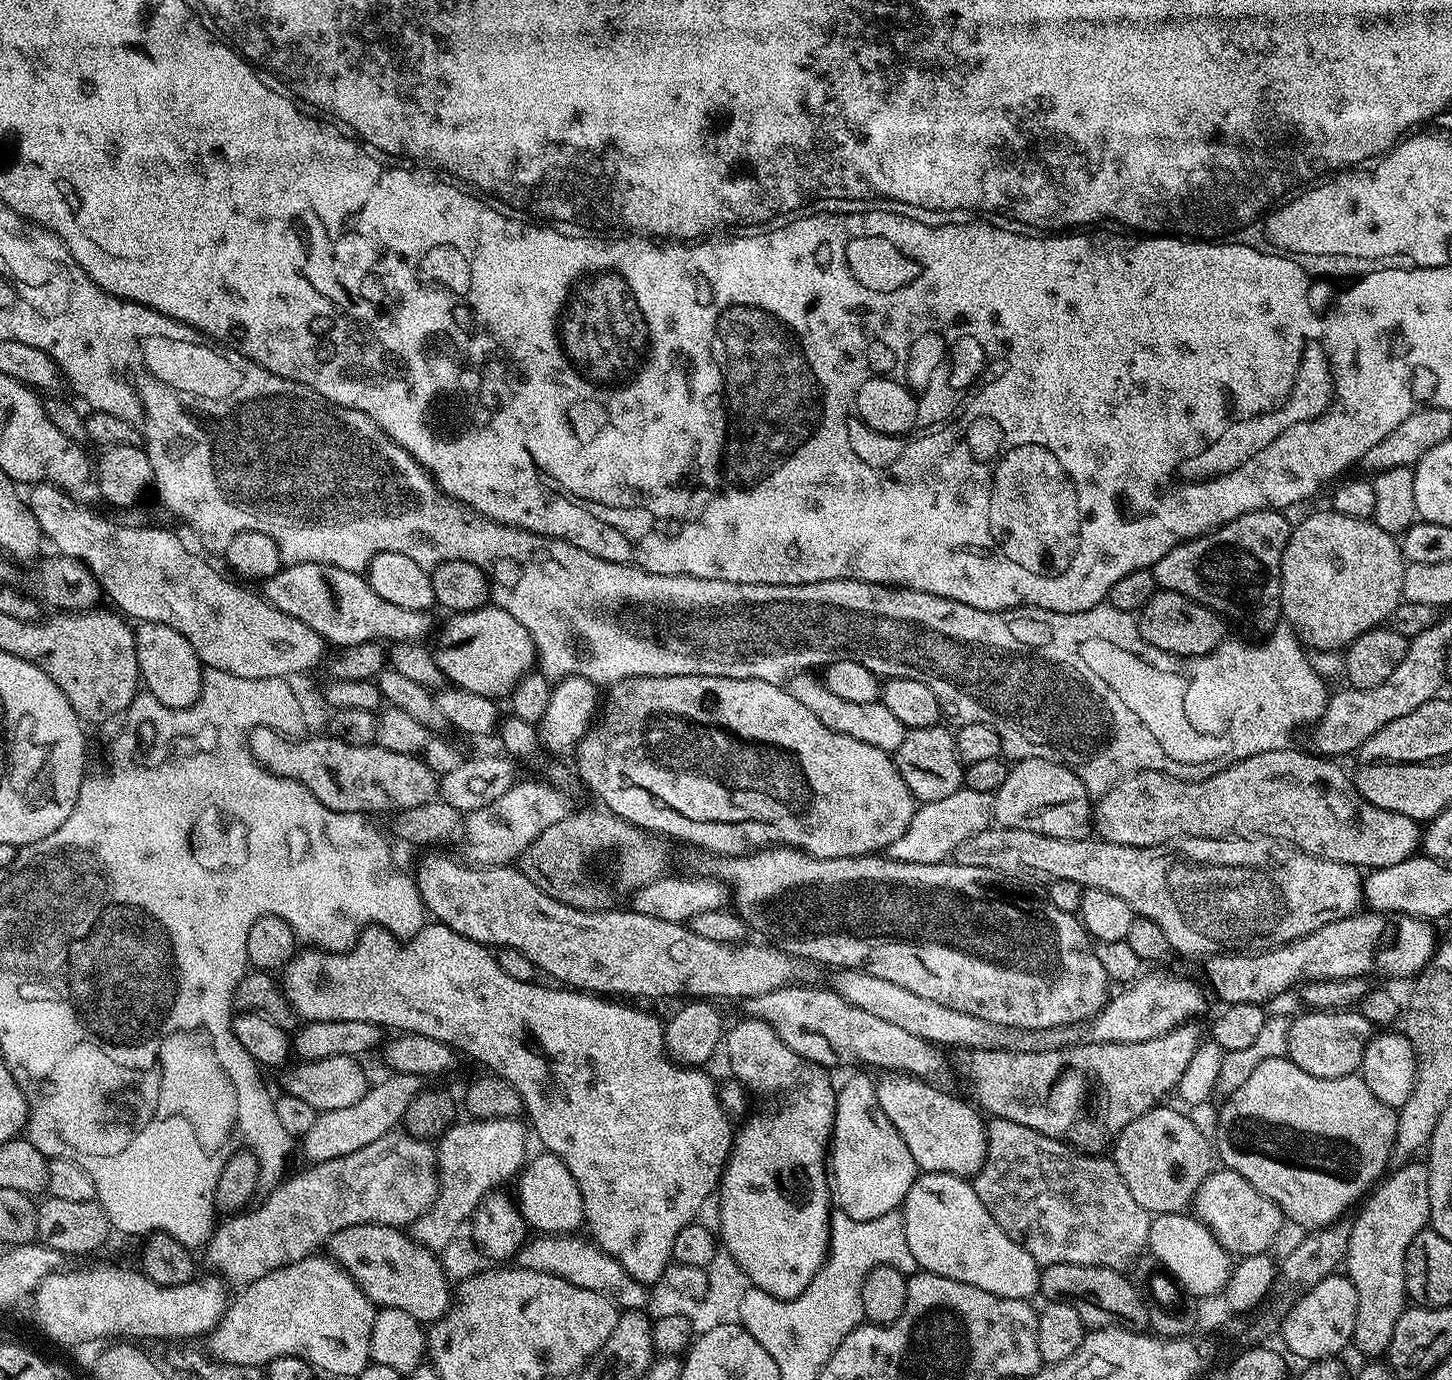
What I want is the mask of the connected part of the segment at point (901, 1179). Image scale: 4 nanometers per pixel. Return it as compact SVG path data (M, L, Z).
M852 1076L844 1085L839 1085L836 1093L836 1117L830 1141L830 1192L834 1197L835 1207L855 1220L882 1218L882 1214L895 1212L903 1205L917 1175L914 1157L910 1150L906 1150L902 1134L894 1130L894 1122L890 1122L890 1118L882 1114L882 1106L878 1106L876 1080L868 1076Z

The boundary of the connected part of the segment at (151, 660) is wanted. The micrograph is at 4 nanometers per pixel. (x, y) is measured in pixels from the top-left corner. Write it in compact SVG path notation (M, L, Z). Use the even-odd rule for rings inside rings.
M140 622L134 631L140 678L143 687L148 687L147 695L167 708L189 708L200 697L205 673L198 654L194 654L194 646L168 624Z

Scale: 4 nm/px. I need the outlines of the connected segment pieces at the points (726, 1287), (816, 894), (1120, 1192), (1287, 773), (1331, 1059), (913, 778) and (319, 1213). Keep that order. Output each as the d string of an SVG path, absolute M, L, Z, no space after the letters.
M720 1250L707 1266L707 1292L700 1301L688 1300L663 1282L649 1289L647 1315L658 1317L686 1317L691 1322L693 1333L700 1335L717 1326L739 1323L743 1295L749 1290L748 1276L734 1262L731 1255Z
M783 846L762 848L747 856L716 856L713 861L711 875L728 885L730 900L736 915L750 921L751 927L755 931L757 928L764 935L761 937L765 941L774 942L775 947L801 961L813 960L816 964L829 964L832 970L853 968L856 972L868 972L874 978L882 978L886 982L906 986L906 990L911 990L921 998L930 998L930 1002L942 1002L942 1006L950 1006L950 1010L962 1010L966 1014L972 1014L974 1018L986 1018L986 1022L1026 1030L1085 1023L1093 1016L1097 1016L1110 999L1108 975L1106 970L1102 970L1102 962L1098 962L1092 937L1079 919L1073 913L1058 910L1058 906L1051 904L1041 893L1040 896L1036 893L1039 891L1029 890L1024 886L1010 886L1009 881L991 875L978 866L962 866L955 862L932 865L910 864L885 858L880 854L823 860L808 856L805 852L797 851L796 848Z
M992 1118L986 1127L986 1158L970 1183L982 1206L990 1210L990 1218L994 1218L1036 1264L1077 1264L1124 1270L1145 1255L1152 1216L1138 1206L1130 1190L1126 1190L1126 1182L1122 1182L1118 1174L1115 1160L1078 1152L1069 1144L1030 1130L1030 1126L1018 1126L1018 1122Z
M1296 746L1270 750L1262 754L1254 754L1250 758L1240 760L1236 764L1231 764L1228 768L1223 768L1218 774L1214 774L1205 780L1179 780L1176 776L1165 776L1162 772L1134 772L1117 782L1111 790L1099 797L1094 804L1094 832L1099 839L1108 844L1121 844L1122 846L1154 846L1155 844L1171 844L1185 838L1195 838L1198 840L1222 840L1225 838L1255 838L1257 836L1267 836L1273 840L1279 840L1290 844L1294 848L1300 848L1303 852L1309 852L1312 856L1321 856L1324 860L1333 860L1339 864L1355 864L1361 870L1371 870L1374 868L1385 868L1394 866L1394 862L1402 862L1406 858L1417 855L1422 844L1422 828L1419 823L1406 814L1394 814L1390 810L1382 810L1366 798L1358 794L1356 785L1352 782L1352 777L1347 771L1343 772L1339 768L1337 761L1332 758L1325 758L1311 751L1299 752Z
M1308 1010L1305 1013L1305 1016L1289 1023L1287 1059L1292 1060L1294 1066L1306 1070L1306 1074L1314 1074L1318 1078L1342 1078L1359 1073L1364 1051L1374 1035L1374 1025L1366 1022L1359 1010Z
M939 723L925 728L907 729L902 738L902 746L898 746L898 750L894 754L896 769L898 774L902 774L902 782L906 782L906 786L912 792L913 797L923 803L937 802L938 799L949 797L950 794L958 791L964 782L965 765L962 763L959 754L956 753L956 738L953 729L944 727L943 723Z
M400 1130L387 1132L378 1142L354 1150L342 1158L305 1167L305 1172L285 1178L267 1193L260 1205L229 1215L217 1223L202 1255L215 1275L229 1285L243 1286L270 1274L279 1268L290 1266L302 1258L323 1249L331 1236L346 1226L359 1224L385 1224L391 1228L403 1229L411 1226L419 1216L426 1214L438 1195L436 1175L436 1150L427 1139L405 1134Z

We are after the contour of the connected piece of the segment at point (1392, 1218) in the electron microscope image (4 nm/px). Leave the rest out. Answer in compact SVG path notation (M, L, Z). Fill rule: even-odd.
M1404 1162L1392 1177L1381 1179L1374 1191L1363 1201L1364 1209L1356 1216L1356 1221L1351 1221L1350 1242L1348 1254L1342 1264L1346 1269L1348 1281L1354 1286L1358 1294L1358 1312L1354 1314L1354 1334L1352 1344L1365 1358L1380 1358L1385 1355L1390 1346L1390 1338L1394 1338L1394 1326L1398 1318L1404 1313L1406 1307L1406 1293L1404 1290L1404 1263L1406 1262L1406 1250L1410 1242L1419 1232L1429 1227L1430 1221L1430 1190L1428 1189L1428 1165L1412 1164L1416 1162Z

